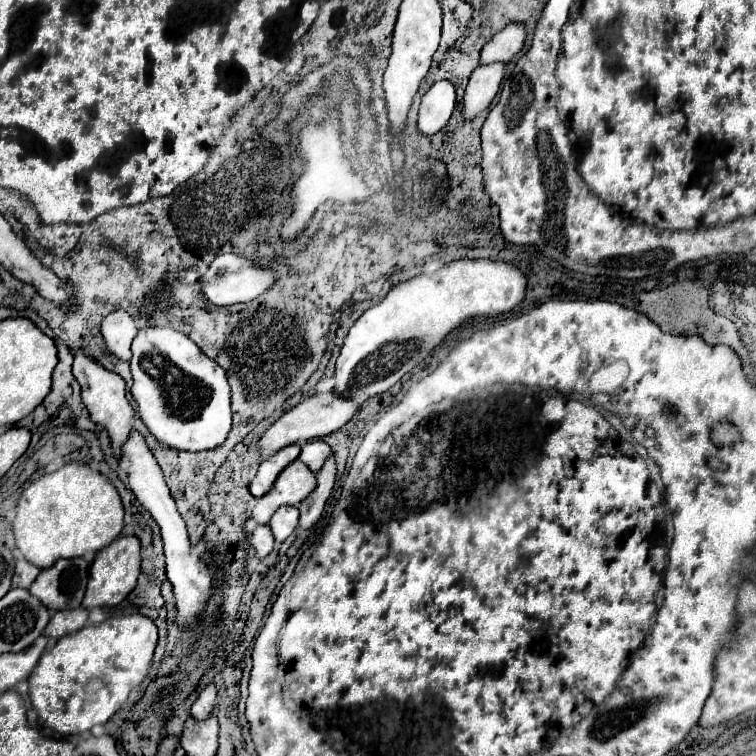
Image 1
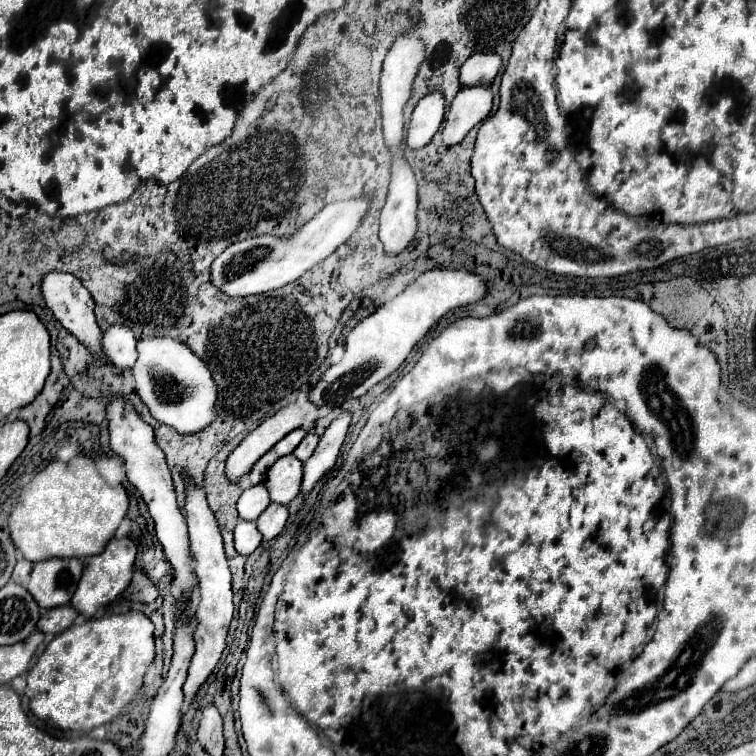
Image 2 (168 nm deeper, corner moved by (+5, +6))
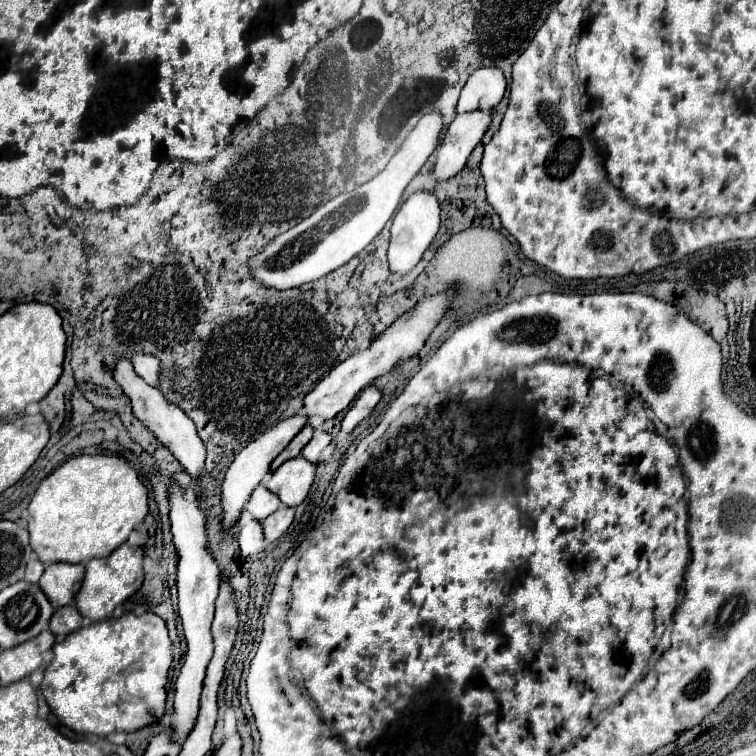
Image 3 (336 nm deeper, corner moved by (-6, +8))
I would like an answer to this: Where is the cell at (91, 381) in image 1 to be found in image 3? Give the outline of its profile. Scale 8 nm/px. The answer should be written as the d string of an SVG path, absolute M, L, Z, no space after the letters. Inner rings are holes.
M171 485L169 489L169 505L171 505L171 531L173 543L179 553L177 565L177 589L179 589L179 615L183 621L183 633L187 639L187 653L185 663L179 671L175 683L175 713L171 723L171 739L183 743L183 739L191 733L195 719L199 715L199 697L203 689L203 679L207 665L213 657L213 635L211 623L215 613L215 599L219 593L219 569L207 549L207 535L205 535L205 515L199 511L193 497L185 497L179 485Z

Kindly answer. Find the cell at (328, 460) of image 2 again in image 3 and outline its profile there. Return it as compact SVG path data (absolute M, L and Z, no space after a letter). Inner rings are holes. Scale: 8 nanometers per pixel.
M375 385L365 387L359 397L355 399L355 403L351 405L351 409L347 411L343 423L341 423L341 431L343 433L351 433L363 419L369 417L369 413L375 409L375 405L381 399L381 389L377 389Z

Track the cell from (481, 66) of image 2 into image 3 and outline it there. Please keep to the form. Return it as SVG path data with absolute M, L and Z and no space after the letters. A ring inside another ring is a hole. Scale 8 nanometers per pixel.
M477 69L467 85L461 91L459 103L457 103L457 115L469 113L469 111L489 111L493 109L505 93L505 77L499 73L499 69Z

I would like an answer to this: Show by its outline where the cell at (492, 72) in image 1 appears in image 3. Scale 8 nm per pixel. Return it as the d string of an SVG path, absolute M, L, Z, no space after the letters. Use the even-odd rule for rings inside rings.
M491 111L455 117L437 149L437 159L431 171L437 183L453 179L467 165L471 151L481 143L481 137L485 135L489 123Z

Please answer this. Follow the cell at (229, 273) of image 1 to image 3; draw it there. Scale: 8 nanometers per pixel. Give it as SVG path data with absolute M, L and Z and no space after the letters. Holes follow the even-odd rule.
M427 113L417 123L417 127L407 135L401 149L393 155L393 159L381 173L377 173L371 181L359 185L357 189L343 193L327 201L325 205L317 207L313 215L303 219L293 229L275 237L261 253L257 253L249 261L253 277L267 287L291 289L309 281L317 281L321 275L327 275L345 265L347 261L351 261L381 233L385 223L393 217L405 187L419 173L423 163L437 147L441 127L443 127L441 115Z

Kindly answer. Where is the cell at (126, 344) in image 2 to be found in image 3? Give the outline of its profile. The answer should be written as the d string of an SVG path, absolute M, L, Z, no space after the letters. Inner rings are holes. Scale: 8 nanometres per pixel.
M137 353L135 357L131 357L131 363L135 367L135 373L139 377L143 377L149 385L153 387L159 387L161 385L161 363L157 357L151 357L151 355L143 355L143 353Z

